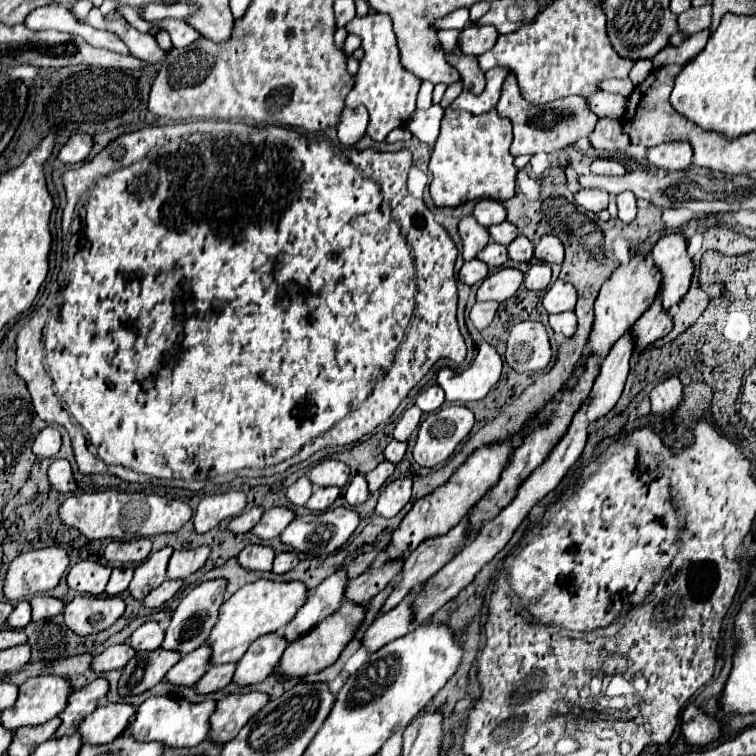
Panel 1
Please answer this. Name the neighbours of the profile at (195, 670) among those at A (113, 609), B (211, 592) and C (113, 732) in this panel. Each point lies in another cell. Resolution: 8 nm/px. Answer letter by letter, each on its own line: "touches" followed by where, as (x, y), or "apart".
A: apart
B: touches (195, 648)
C: apart

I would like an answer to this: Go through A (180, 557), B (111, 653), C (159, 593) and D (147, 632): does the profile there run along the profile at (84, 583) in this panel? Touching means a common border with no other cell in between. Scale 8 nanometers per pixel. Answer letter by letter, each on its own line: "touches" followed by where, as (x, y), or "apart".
A: apart
B: apart
C: apart
D: apart

